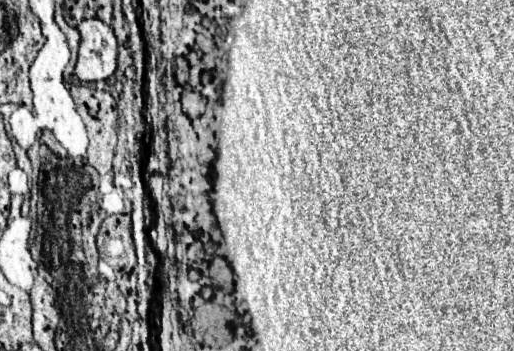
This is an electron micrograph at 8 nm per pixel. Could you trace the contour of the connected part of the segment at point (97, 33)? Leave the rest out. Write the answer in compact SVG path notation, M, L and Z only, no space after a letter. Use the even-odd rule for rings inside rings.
M87 19L77 25L81 33L79 59L75 75L81 81L103 81L117 69L117 39L109 25L99 19Z

